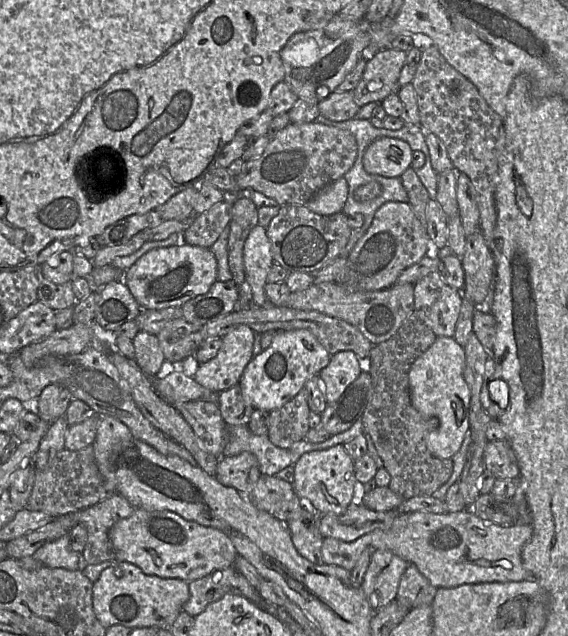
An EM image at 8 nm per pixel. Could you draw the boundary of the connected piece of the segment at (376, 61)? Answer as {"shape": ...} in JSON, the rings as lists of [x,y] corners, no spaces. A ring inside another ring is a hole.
{"shape":[[[395,48],[377,52],[367,63],[363,76],[354,89],[354,100],[361,108],[369,103],[381,103],[388,96],[398,93],[399,76],[407,52]]]}

